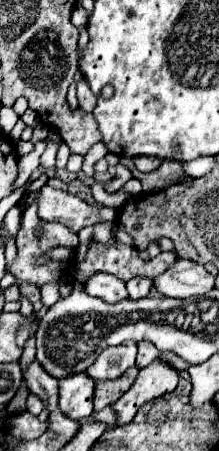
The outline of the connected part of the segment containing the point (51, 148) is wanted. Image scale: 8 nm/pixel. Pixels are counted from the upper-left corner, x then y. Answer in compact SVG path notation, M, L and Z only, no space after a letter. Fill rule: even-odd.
M48 141L48 147L40 158L41 167L44 169L50 169L55 166L58 148L59 143L52 143L52 141Z

